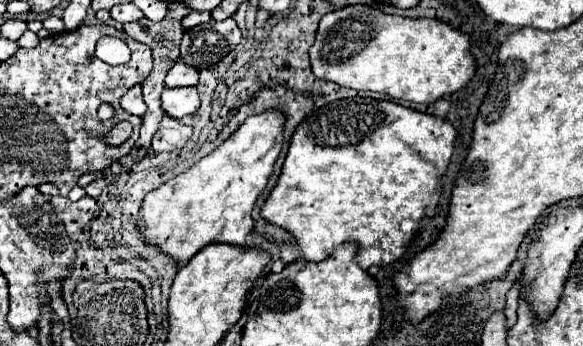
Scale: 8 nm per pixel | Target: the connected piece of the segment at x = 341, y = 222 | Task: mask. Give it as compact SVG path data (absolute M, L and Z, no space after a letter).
M355 96L355 98L345 98L345 100L335 100L331 104L325 104L325 106L317 108L317 110L313 110L297 126L297 130L295 130L295 134L291 138L291 146L289 146L289 152L287 152L287 158L285 158L285 164L283 164L279 182L271 190L265 206L261 208L261 216L267 222L277 224L277 226L283 226L285 230L293 232L295 238L297 238L297 242L299 242L299 248L303 252L303 258L307 258L311 262L321 262L323 258L329 258L333 254L335 246L339 246L339 244L357 242L361 246L361 250L359 250L359 264L361 264L363 270L367 270L369 266L375 266L375 264L377 266L391 264L391 262L399 260L405 254L407 244L419 233L421 222L425 222L431 214L435 214L435 208L437 208L439 198L441 198L441 188L443 188L441 178L443 178L443 174L449 168L455 138L457 138L457 130L445 118L423 114L423 112L417 112L417 110L411 110L411 108L405 108L405 106L399 106L395 102Z

